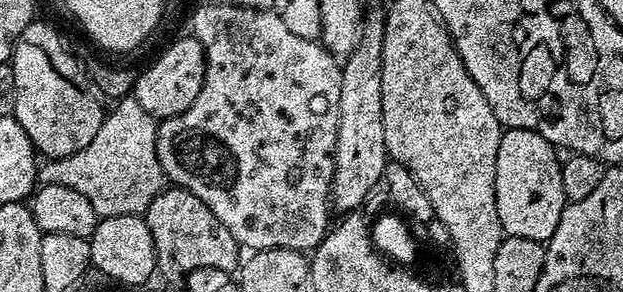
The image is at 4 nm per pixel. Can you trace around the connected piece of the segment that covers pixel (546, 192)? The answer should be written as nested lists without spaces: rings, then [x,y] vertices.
[[[505,128],[502,131],[499,154],[495,162],[495,198],[502,229],[508,235],[547,242],[555,234],[555,226],[559,226],[561,212],[567,203],[563,194],[562,161],[559,156],[557,160],[557,155],[559,152],[554,145],[549,144],[542,136],[531,130]]]

